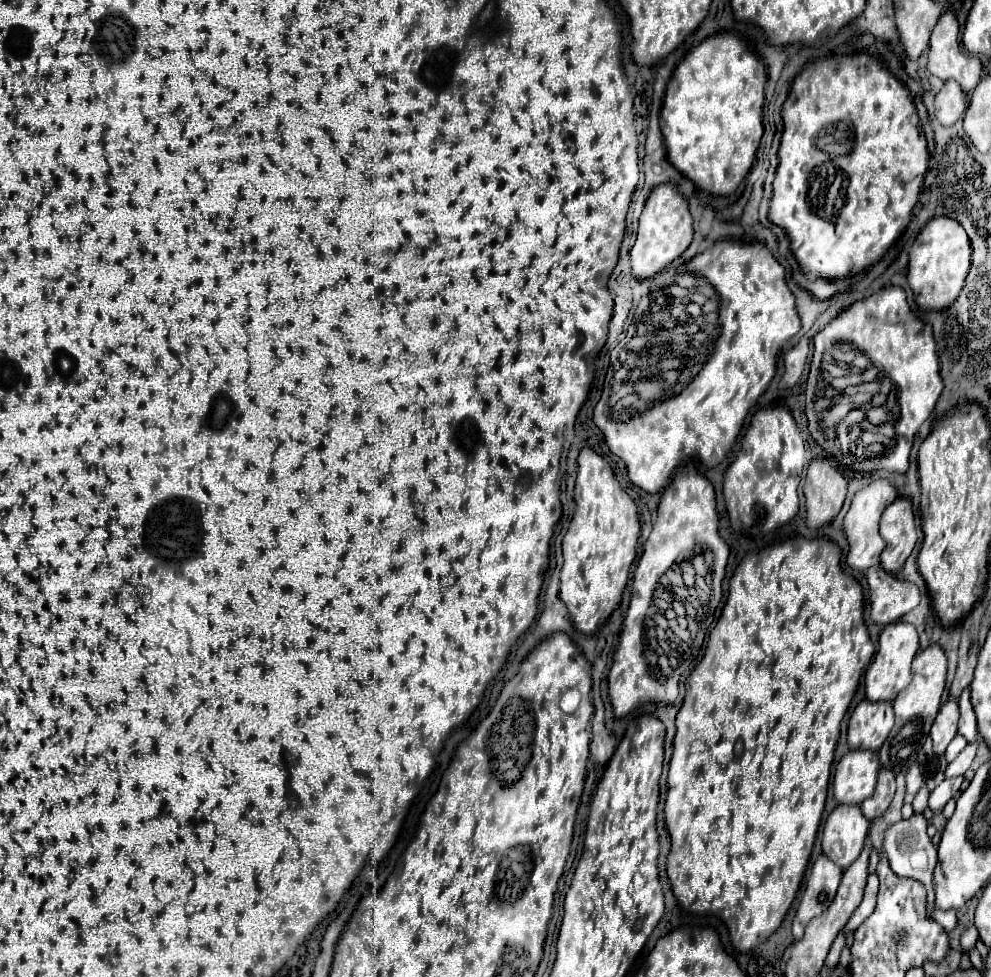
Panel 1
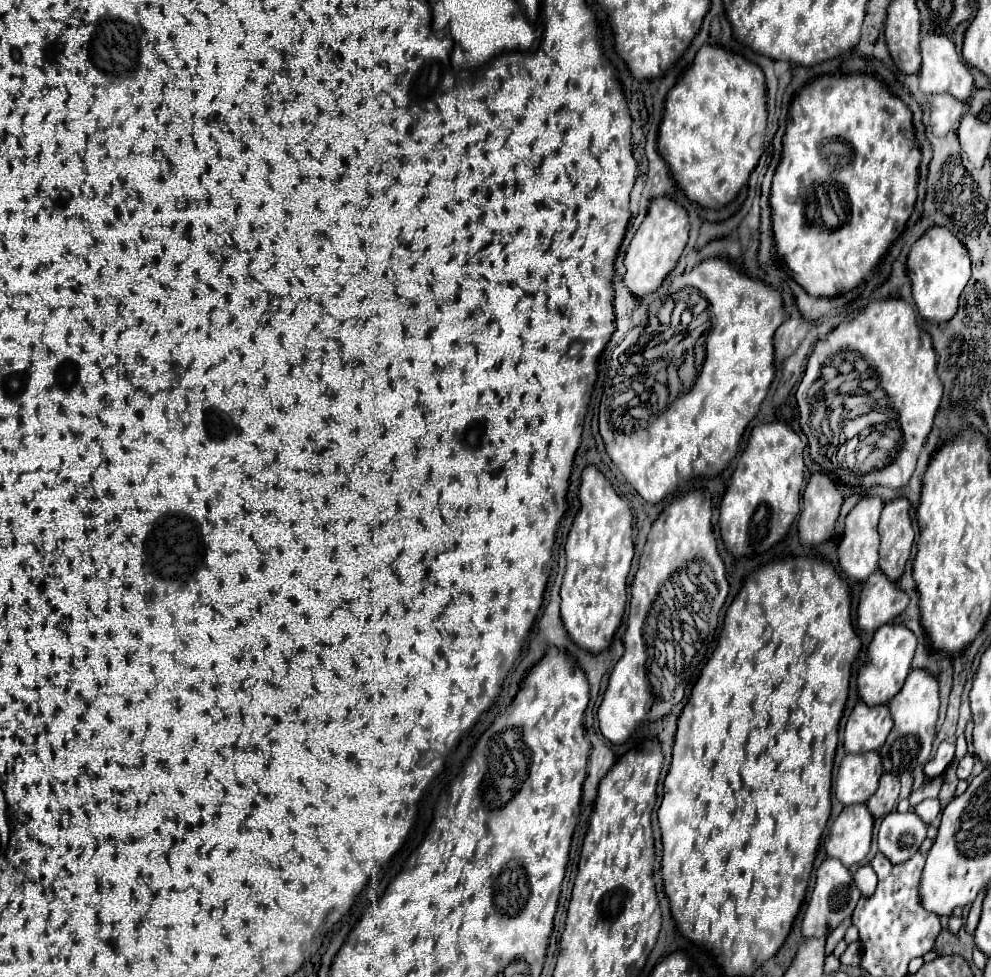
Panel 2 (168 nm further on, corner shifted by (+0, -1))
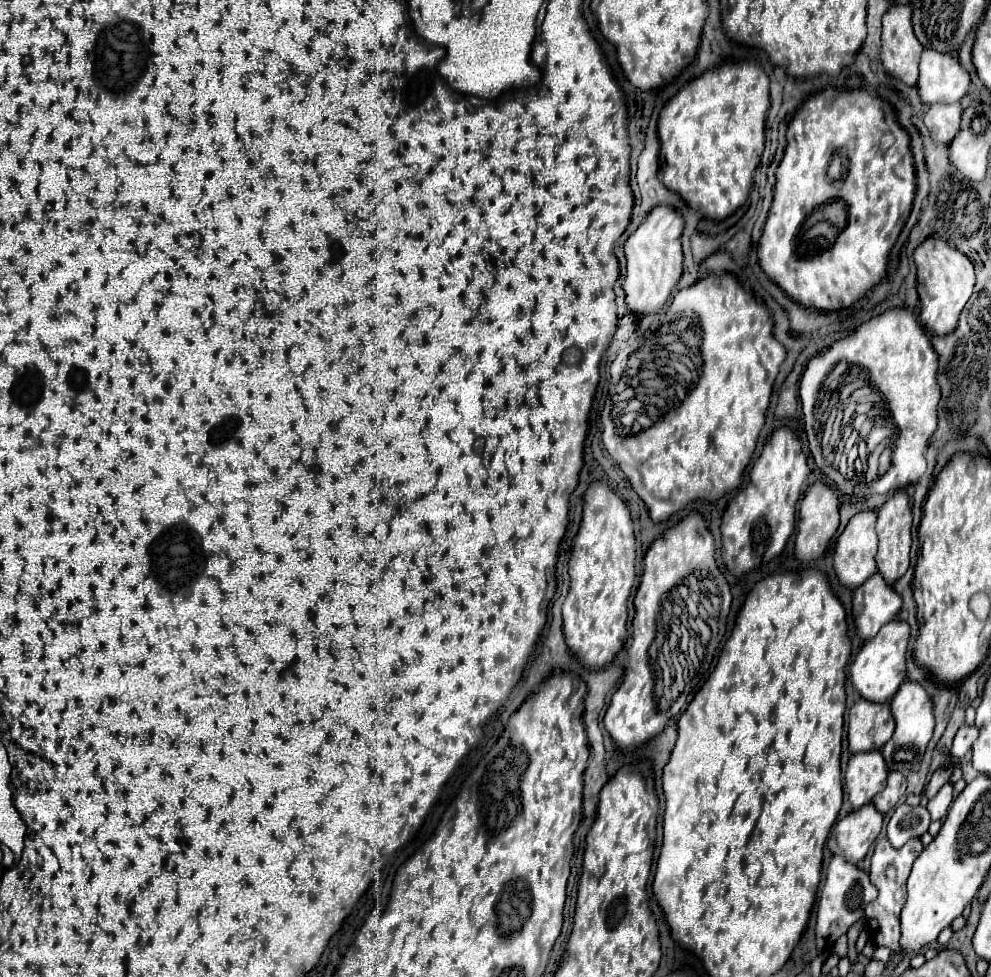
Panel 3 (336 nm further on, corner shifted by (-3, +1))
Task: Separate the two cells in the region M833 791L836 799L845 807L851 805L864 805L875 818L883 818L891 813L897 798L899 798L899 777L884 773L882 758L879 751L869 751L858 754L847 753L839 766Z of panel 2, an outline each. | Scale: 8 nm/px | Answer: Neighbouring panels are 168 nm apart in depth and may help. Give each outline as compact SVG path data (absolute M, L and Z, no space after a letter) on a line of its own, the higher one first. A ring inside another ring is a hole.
M879 751L847 753L838 770L833 791L845 807L867 803L878 789L884 773Z
M883 773L880 784L875 794L869 798L866 804L867 809L875 818L883 818L891 813L897 798L899 798L900 778L894 774Z

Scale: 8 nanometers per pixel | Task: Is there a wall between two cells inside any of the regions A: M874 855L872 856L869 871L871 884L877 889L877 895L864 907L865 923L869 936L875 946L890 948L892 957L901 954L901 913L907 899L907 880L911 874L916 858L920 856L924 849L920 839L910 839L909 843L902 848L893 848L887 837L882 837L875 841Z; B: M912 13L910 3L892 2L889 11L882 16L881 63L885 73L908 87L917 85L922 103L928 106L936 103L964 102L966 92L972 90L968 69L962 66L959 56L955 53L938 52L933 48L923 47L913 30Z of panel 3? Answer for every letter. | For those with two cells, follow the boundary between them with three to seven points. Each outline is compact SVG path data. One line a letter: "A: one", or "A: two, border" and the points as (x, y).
A: one
B: two, border (925, 48), (921, 52), (919, 59), (917, 84)

